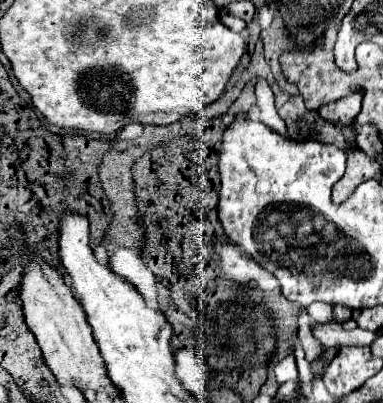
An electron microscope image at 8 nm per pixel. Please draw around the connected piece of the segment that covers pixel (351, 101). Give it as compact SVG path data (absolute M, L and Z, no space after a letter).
M355 93L355 95L349 95L345 99L337 101L335 105L333 103L331 105L325 105L319 113L327 121L333 121L337 125L345 125L345 123L351 123L359 115L359 111L361 111L361 99L363 97Z

